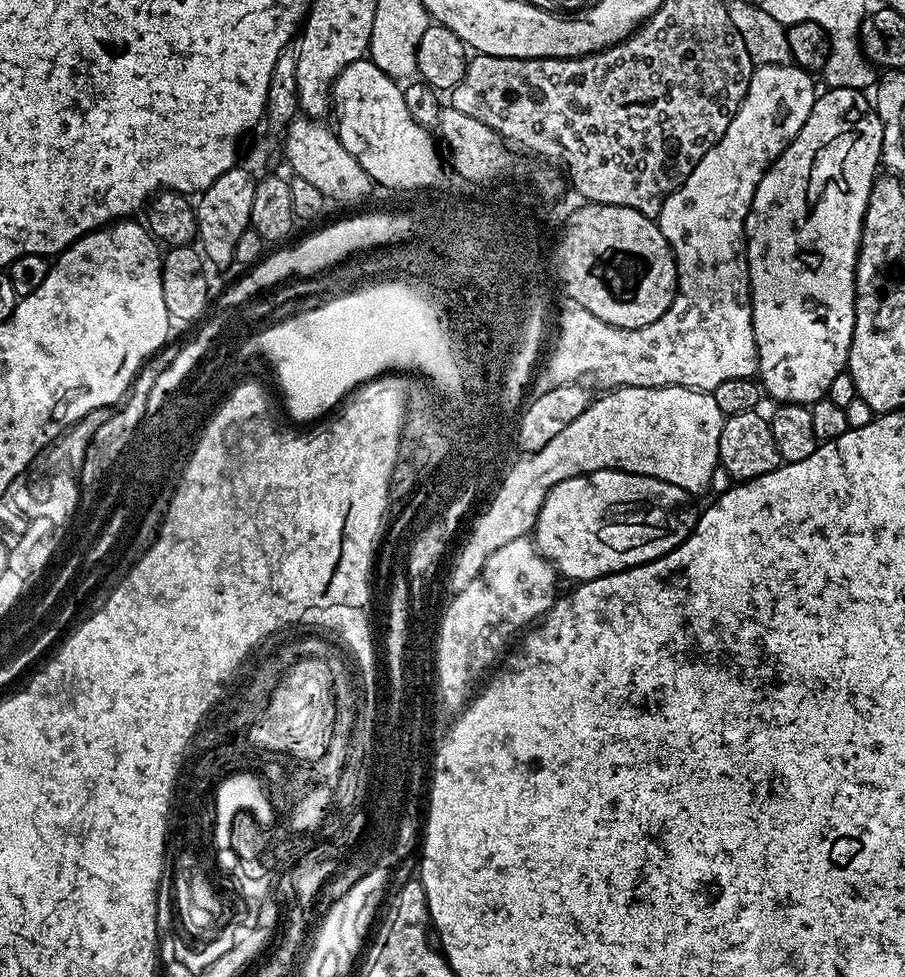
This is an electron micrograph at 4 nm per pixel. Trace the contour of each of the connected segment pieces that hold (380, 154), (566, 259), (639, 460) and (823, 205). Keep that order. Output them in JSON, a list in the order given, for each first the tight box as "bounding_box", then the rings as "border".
[{"bounding_box":[332,58,440,192],"border":[[[365,58],[350,62],[338,74],[332,87],[332,108],[336,112],[334,131],[340,138],[340,144],[366,170],[373,185],[381,184],[384,188],[397,188],[400,192],[416,192],[419,188],[432,188],[440,180],[440,156],[436,153],[437,141],[433,133],[414,119],[406,106],[404,88],[397,81],[383,73],[374,62]]]},{"bounding_box":[552,202,676,328],"border":[[[587,202],[581,203],[579,206],[581,208],[565,222],[564,229],[560,232],[560,241],[557,242],[556,249],[552,252],[552,264],[556,267],[556,276],[560,279],[565,294],[572,299],[569,301],[575,307],[590,310],[590,314],[594,314],[594,318],[602,318],[602,322],[615,328],[641,328],[650,326],[650,322],[658,322],[658,318],[662,318],[662,314],[666,314],[670,302],[676,297],[676,259],[672,257],[672,248],[666,242],[659,223],[653,217],[642,214],[638,210],[630,210],[630,206],[610,206],[609,204]]]},{"bounding_box":[448,384,726,593],"border":[[[668,384],[665,388],[614,388],[601,396],[604,396],[601,400],[600,397],[593,399],[588,408],[570,422],[570,426],[565,426],[556,437],[550,438],[550,442],[546,442],[542,450],[521,455],[517,463],[495,485],[496,493],[493,494],[488,509],[473,522],[472,533],[461,546],[460,553],[448,572],[449,593],[466,590],[470,582],[480,579],[482,566],[486,566],[486,558],[490,558],[494,550],[506,546],[506,542],[514,542],[514,538],[528,536],[535,529],[536,516],[542,510],[546,494],[566,478],[613,468],[630,474],[658,478],[662,482],[682,486],[682,490],[693,494],[699,494],[709,487],[714,468],[720,463],[718,438],[722,438],[722,426],[726,419],[722,410],[718,410],[718,402],[714,402],[711,392],[699,392],[693,388]]]},{"bounding_box":[744,88,884,406],"border":[[[828,88],[817,95],[814,110],[810,110],[810,118],[806,118],[806,126],[798,130],[796,139],[773,164],[768,167],[762,182],[758,182],[758,190],[754,190],[754,198],[750,202],[748,217],[744,223],[744,239],[748,253],[748,277],[752,291],[752,321],[754,322],[754,338],[758,346],[758,380],[763,391],[768,392],[780,404],[803,404],[811,406],[827,397],[830,385],[838,374],[842,374],[848,366],[848,351],[854,334],[854,310],[856,309],[856,263],[860,253],[862,226],[866,218],[866,206],[870,202],[870,190],[878,179],[878,171],[882,164],[884,150],[884,127],[877,114],[873,101],[858,89]]]}]

